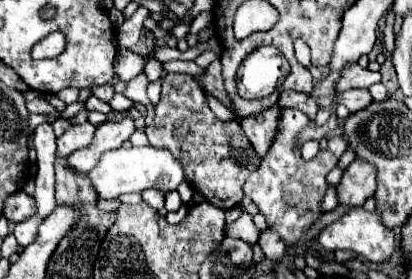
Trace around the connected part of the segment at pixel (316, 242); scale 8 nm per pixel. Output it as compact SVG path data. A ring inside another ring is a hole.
M354 208L342 216L342 220L336 220L320 230L320 234L310 240L310 244L324 252L336 252L336 250L354 250L358 258L368 262L384 262L392 256L396 250L396 234L382 222L378 212L366 212L364 208Z

